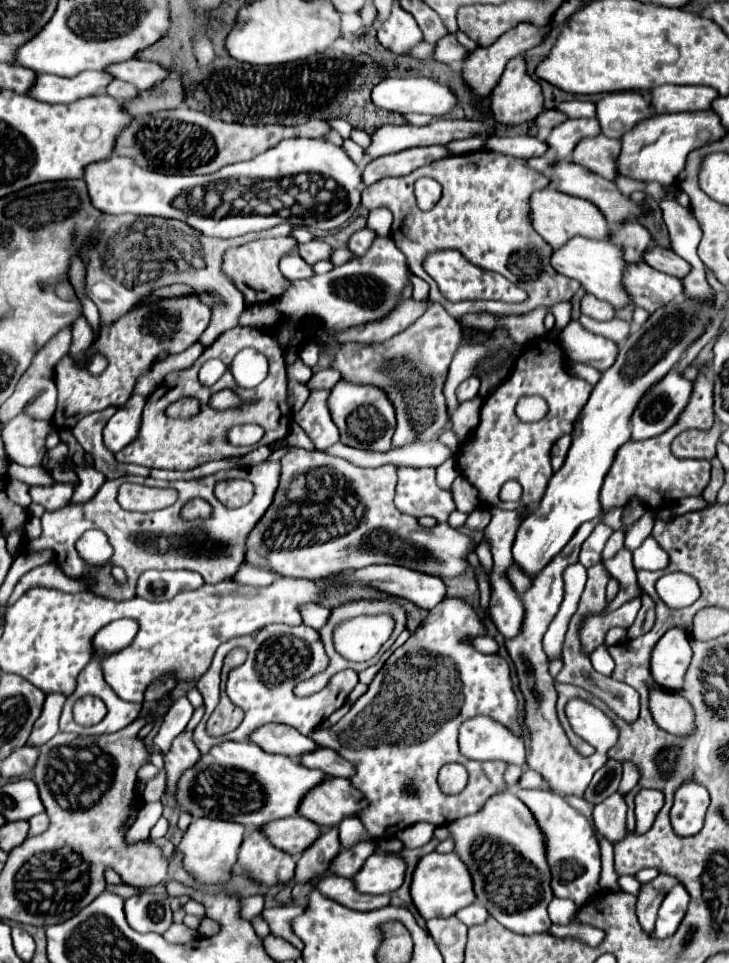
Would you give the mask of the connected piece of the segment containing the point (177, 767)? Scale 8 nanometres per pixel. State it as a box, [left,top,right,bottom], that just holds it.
[165,732,199,796]

